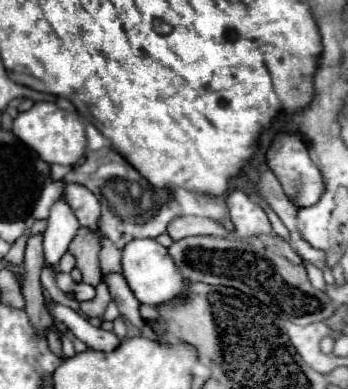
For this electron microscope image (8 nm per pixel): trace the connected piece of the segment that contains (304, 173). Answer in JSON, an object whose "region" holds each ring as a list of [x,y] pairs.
{"region":[[[277,133],[267,149],[267,165],[273,169],[283,187],[289,187],[293,199],[309,199],[309,203],[319,201],[323,195],[323,177],[319,177],[319,167],[309,159],[307,147],[295,133]]]}

